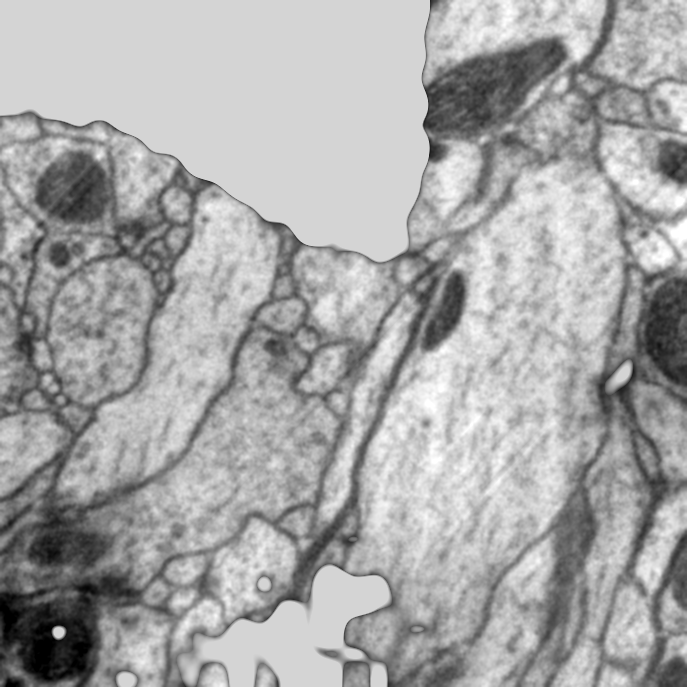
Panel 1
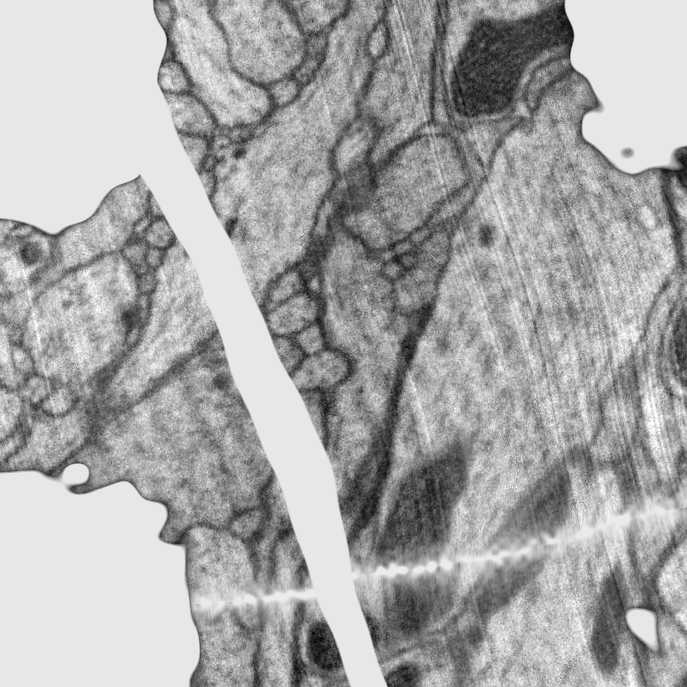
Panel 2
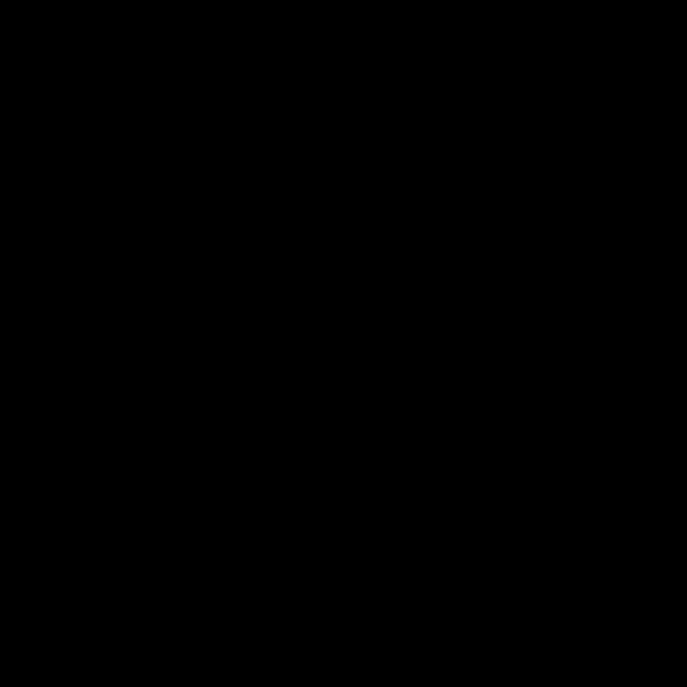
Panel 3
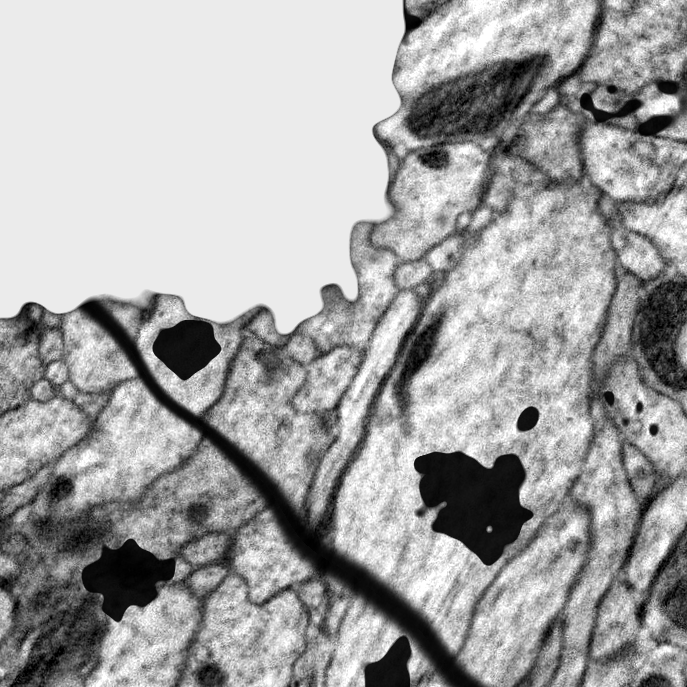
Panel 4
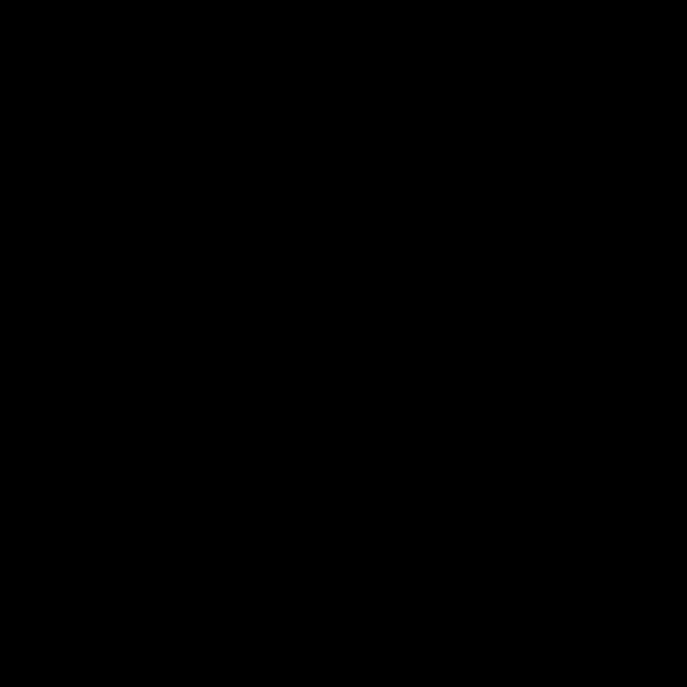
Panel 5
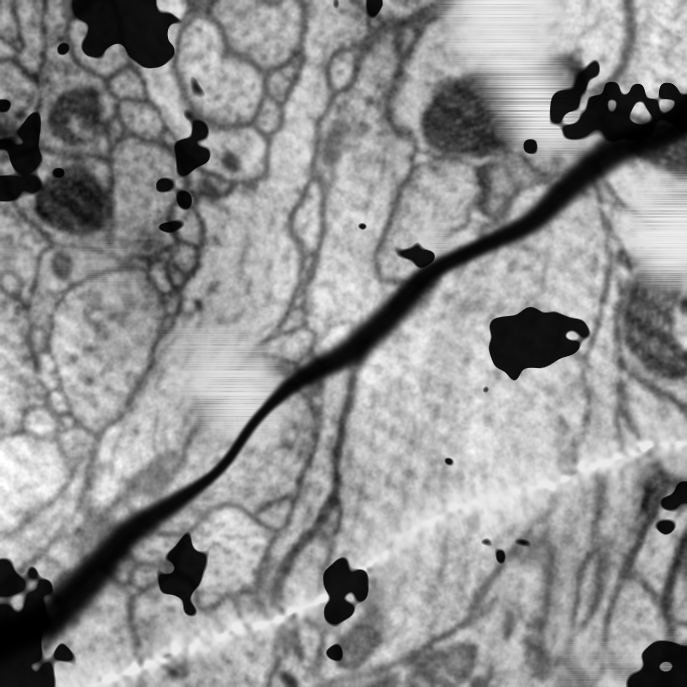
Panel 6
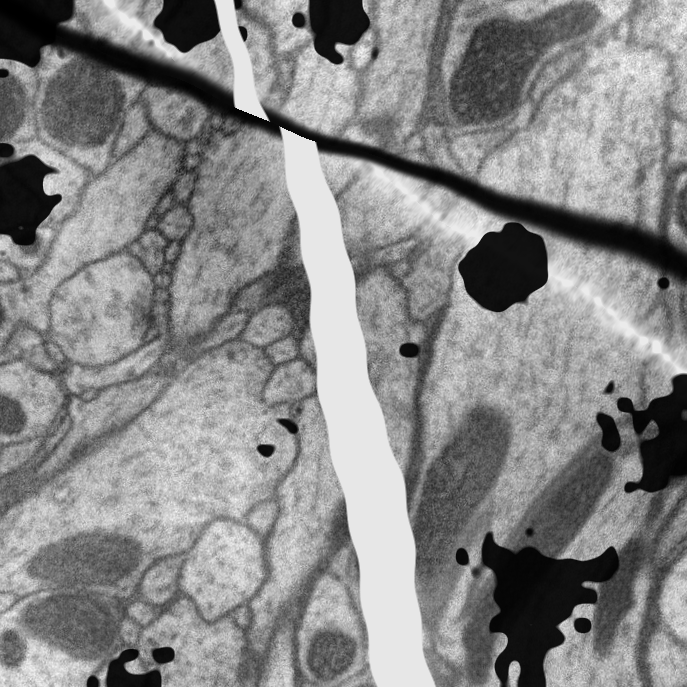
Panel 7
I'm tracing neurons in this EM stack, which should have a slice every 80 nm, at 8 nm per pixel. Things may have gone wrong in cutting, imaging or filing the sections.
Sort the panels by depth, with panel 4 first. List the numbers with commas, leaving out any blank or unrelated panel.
4, 1, 6, 2, 7

